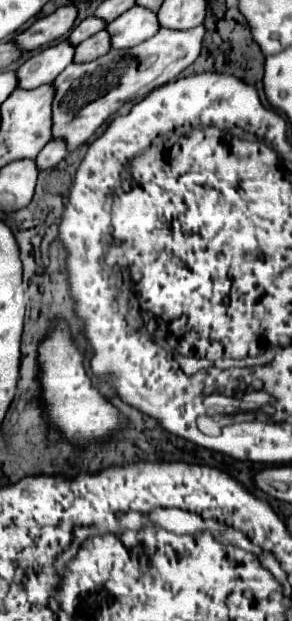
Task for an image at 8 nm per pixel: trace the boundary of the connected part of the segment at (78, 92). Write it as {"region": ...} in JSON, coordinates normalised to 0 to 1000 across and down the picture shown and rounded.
{"region":[[[699,40],[658,43],[644,50],[548,47],[527,60],[486,66],[452,79],[377,79],[363,89],[308,101],[247,101],[192,127],[192,156],[178,166],[185,179],[185,224],[226,224],[233,243],[281,233],[377,185],[390,185],[411,169],[438,163],[479,163],[521,143],[596,130],[637,108],[651,108],[692,79],[692,63],[705,56]]]}

